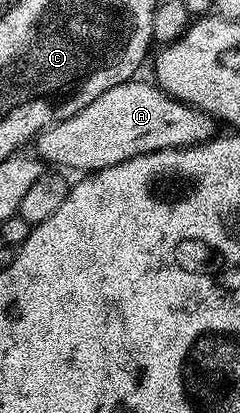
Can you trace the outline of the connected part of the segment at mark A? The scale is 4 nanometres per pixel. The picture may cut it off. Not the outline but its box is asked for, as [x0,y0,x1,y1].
[33,80,216,171]

